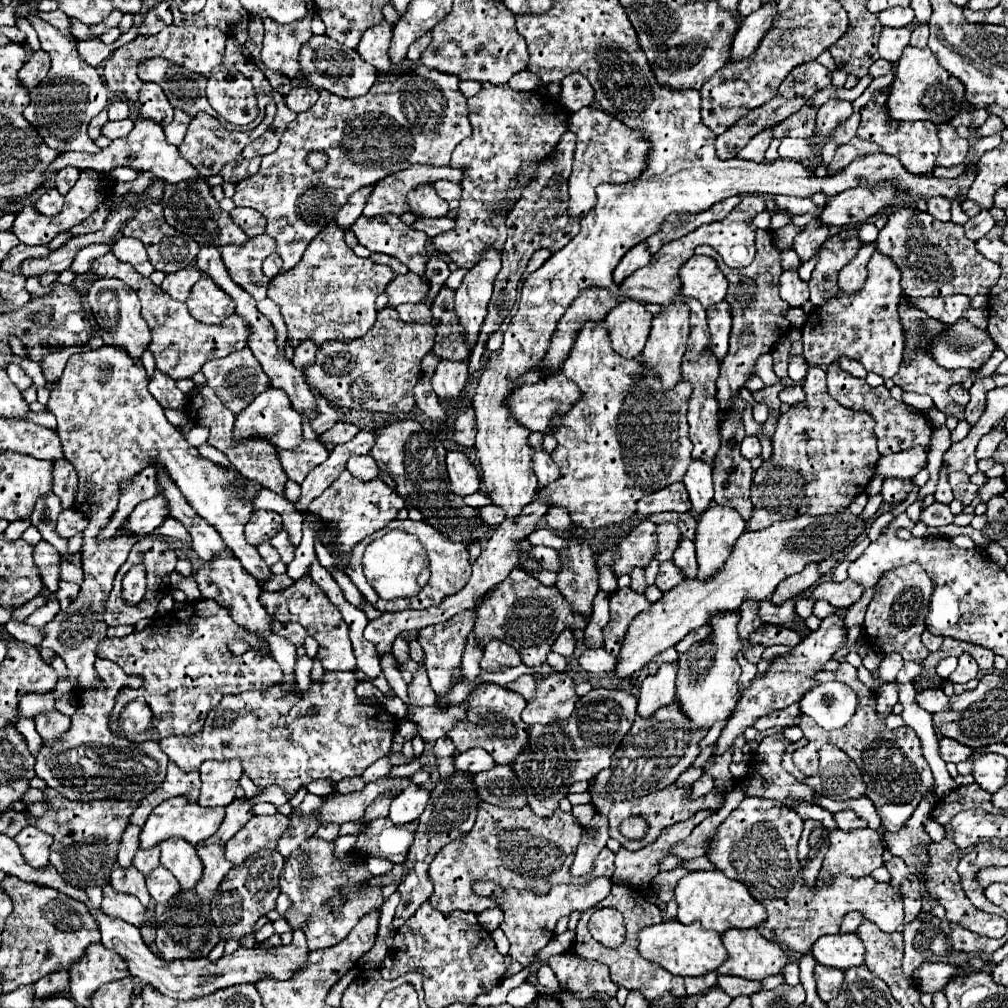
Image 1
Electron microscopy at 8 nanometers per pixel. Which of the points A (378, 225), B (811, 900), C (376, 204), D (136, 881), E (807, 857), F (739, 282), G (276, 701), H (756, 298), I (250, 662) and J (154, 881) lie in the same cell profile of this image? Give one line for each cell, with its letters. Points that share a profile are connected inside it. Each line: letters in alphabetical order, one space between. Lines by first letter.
A
B
C
D
E
F H
G
I
J

